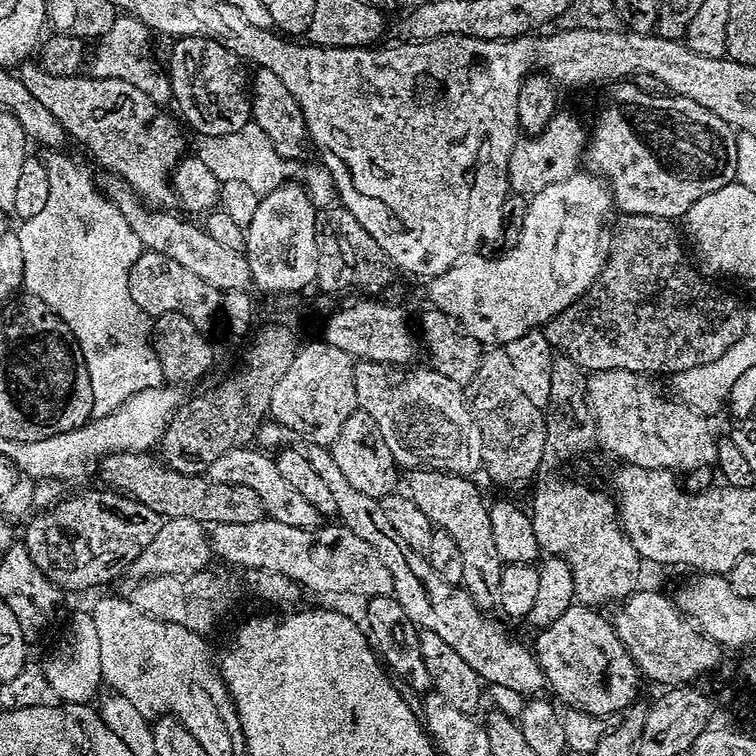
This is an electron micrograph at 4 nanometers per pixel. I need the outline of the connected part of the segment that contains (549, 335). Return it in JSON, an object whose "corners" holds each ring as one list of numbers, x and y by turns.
{"corners":[[628,216,625,221,612,245,606,248,604,267,596,275,596,281,566,310,543,325,544,337,553,353,570,358,570,362,588,374,606,370,677,374,721,358,746,334,746,319,739,302,730,293,715,288,711,279,697,271,673,221,657,216]]}

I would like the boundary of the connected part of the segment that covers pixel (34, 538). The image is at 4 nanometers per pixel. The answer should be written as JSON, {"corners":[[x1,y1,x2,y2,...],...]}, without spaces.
{"corners":[[103,490,104,492,88,492,85,496,68,496,52,505,51,508,43,511,40,516,36,517,32,525,28,528,28,533,22,536,22,542,30,550,30,558,34,558,34,566,38,566,38,570,42,570,42,574,46,574,46,578,50,578,50,582,54,582,65,593,84,592,87,588,96,588,99,584,108,584,115,576,120,576,123,572,127,573,131,569,132,563,138,558,146,546,150,546,150,542,154,542,154,538,158,538,158,530,162,530,164,520,154,510,150,510,150,506,142,506,142,502,133,500,127,494,121,494,115,490]]}

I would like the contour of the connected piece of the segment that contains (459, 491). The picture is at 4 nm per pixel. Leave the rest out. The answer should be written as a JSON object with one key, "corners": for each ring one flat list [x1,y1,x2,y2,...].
{"corners":[[412,470,403,477,402,484,405,484,406,494,426,518,439,531,450,534,462,554,462,587,470,594,470,598,479,608,485,610,495,609,499,602,499,582,502,579,503,567,498,546,494,546,494,534,490,531,490,514,486,500,480,497,478,489,472,485,473,481,466,476,452,476,448,472,433,472,431,470]]}

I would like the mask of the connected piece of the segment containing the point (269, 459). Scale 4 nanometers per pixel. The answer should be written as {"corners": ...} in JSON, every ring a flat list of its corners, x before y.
{"corners":[[252,446,235,448,222,454,222,458,214,458,214,462,208,467,206,473,208,479,214,482,226,482,238,486,250,486,254,494,258,494,260,503,263,504,267,519,283,522,286,526,298,526,299,528,319,528,322,524,322,517,286,478,278,471,275,459,267,451,257,450]]}

